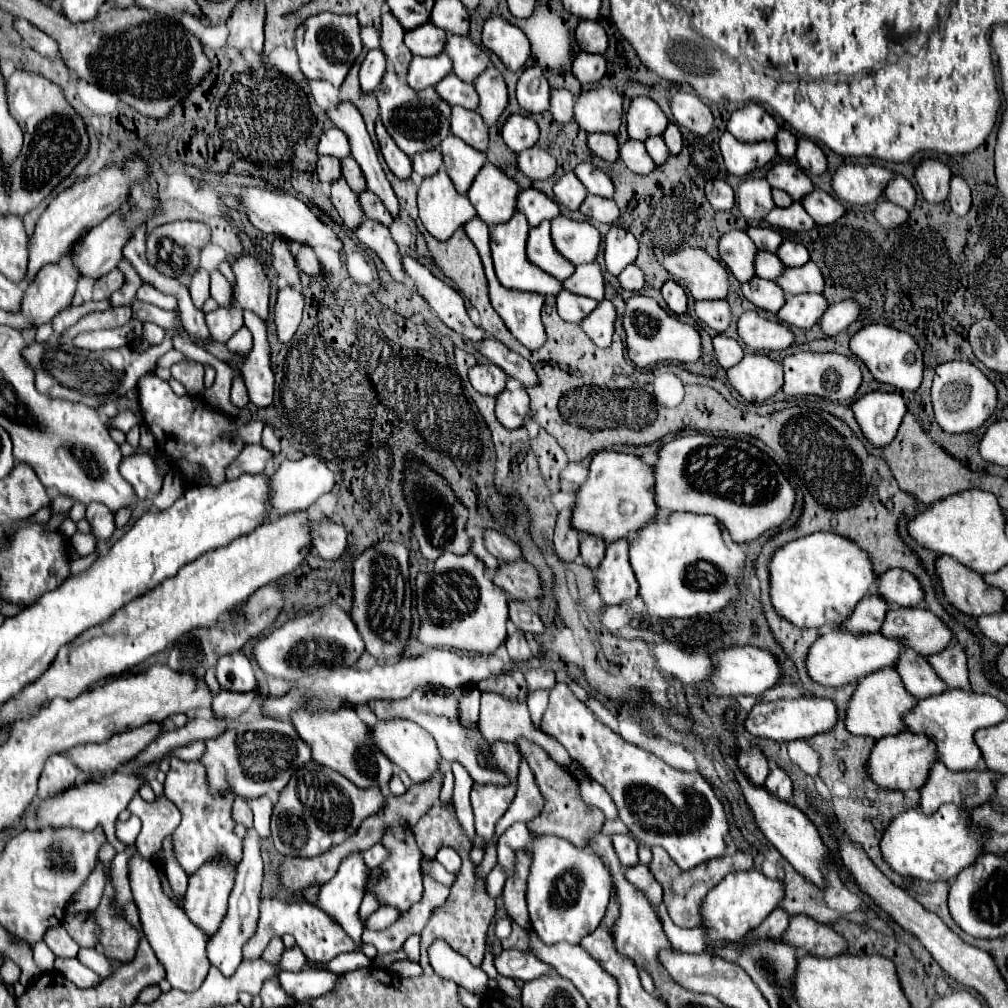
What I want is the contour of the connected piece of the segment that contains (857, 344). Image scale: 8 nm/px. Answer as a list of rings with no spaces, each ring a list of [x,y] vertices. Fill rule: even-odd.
[[[870,324],[852,336],[850,350],[854,356],[858,356],[864,362],[864,366],[870,370],[870,374],[878,382],[890,384],[900,390],[912,390],[912,392],[918,390],[918,386],[922,382],[922,350],[916,346],[914,338],[908,332],[900,332],[900,330],[888,328],[884,324]],[[908,352],[916,354],[916,362],[912,362],[912,364],[906,362]]]

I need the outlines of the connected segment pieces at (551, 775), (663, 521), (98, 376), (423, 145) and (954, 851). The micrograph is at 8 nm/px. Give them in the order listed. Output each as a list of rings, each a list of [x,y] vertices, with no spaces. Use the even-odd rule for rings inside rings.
[[[520,740],[518,748],[522,752],[522,756],[528,760],[536,784],[544,796],[544,810],[538,818],[528,822],[528,830],[534,838],[538,836],[558,836],[558,838],[566,838],[570,844],[574,844],[576,848],[586,848],[586,842],[590,836],[598,834],[602,824],[604,824],[604,814],[598,808],[590,808],[586,806],[580,798],[578,798],[578,786],[576,782],[534,742],[526,742]]]
[[[660,510],[628,544],[630,566],[638,580],[638,596],[644,600],[650,618],[668,620],[712,614],[740,596],[738,582],[742,580],[746,552],[710,516]]]
[[[176,328],[166,330],[166,338],[162,344],[152,346],[146,352],[134,352],[132,348],[120,348],[120,350],[102,350],[102,352],[90,352],[90,350],[80,350],[70,344],[40,344],[40,342],[30,342],[22,350],[22,358],[26,360],[28,366],[34,368],[36,372],[36,388],[38,392],[54,398],[66,398],[72,402],[82,402],[86,406],[100,406],[104,402],[116,402],[116,398],[124,396],[128,390],[134,388],[134,382],[146,372],[152,372],[156,368],[156,358],[160,358],[164,352],[172,348],[172,338],[178,336],[180,332]]]
[[[386,70],[380,88],[376,90],[378,106],[380,106],[380,120],[396,146],[406,154],[414,156],[424,150],[434,150],[440,146],[440,142],[450,134],[450,106],[442,102],[434,88],[430,90],[410,90],[404,80],[398,80],[396,74],[390,74]]]
[[[942,806],[942,810],[926,816],[918,810],[898,814],[884,830],[880,850],[884,862],[904,878],[920,878],[928,882],[946,880],[958,876],[960,870],[974,864],[982,848],[982,830],[978,826],[966,826],[968,812],[962,814],[958,806]]]

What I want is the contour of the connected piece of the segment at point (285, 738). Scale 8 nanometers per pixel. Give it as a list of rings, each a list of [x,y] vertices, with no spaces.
[[[260,716],[252,722],[234,722],[220,736],[206,740],[206,752],[200,762],[206,768],[206,782],[212,794],[232,792],[236,798],[258,798],[268,792],[280,792],[290,774],[310,760],[310,748],[294,734],[290,722],[278,722]]]

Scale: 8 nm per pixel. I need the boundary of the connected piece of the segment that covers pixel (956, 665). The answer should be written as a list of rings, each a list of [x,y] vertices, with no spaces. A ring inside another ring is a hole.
[[[950,642],[942,652],[932,654],[928,658],[930,666],[946,682],[948,688],[960,688],[960,690],[970,690],[968,682],[968,670],[966,670],[966,656],[958,644]]]

